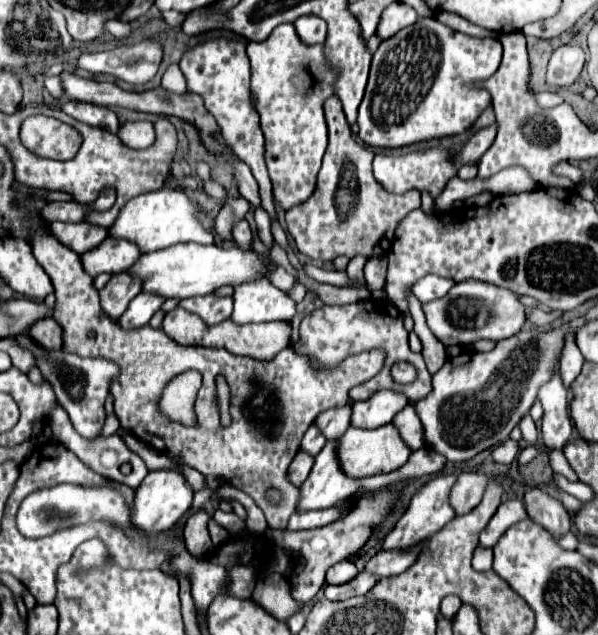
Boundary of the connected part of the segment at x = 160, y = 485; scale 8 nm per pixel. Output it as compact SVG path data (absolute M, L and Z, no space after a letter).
M156 470L148 472L148 476L142 480L142 484L134 490L134 506L132 506L132 524L140 528L142 532L158 534L170 530L188 510L192 504L192 488L186 484L182 472L172 470Z

